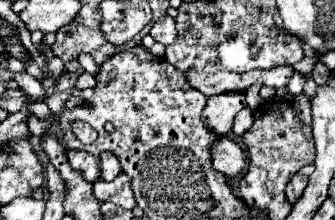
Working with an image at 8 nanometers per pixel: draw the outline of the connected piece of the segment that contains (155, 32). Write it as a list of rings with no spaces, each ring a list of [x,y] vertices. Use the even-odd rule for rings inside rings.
[[[164,16],[164,18],[160,18],[158,22],[154,22],[152,28],[150,28],[150,36],[152,36],[156,42],[162,43],[165,46],[175,42],[177,30],[176,26],[174,26],[174,18],[172,18],[172,16]]]

